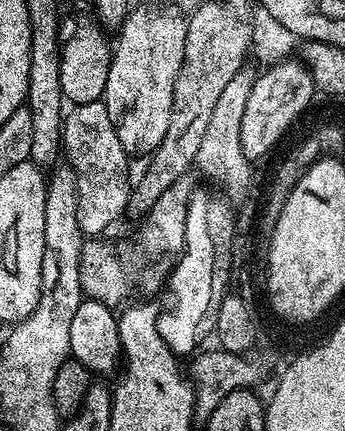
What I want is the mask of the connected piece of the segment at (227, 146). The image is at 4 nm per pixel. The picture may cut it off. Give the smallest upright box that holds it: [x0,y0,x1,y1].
[195,66,255,193]

